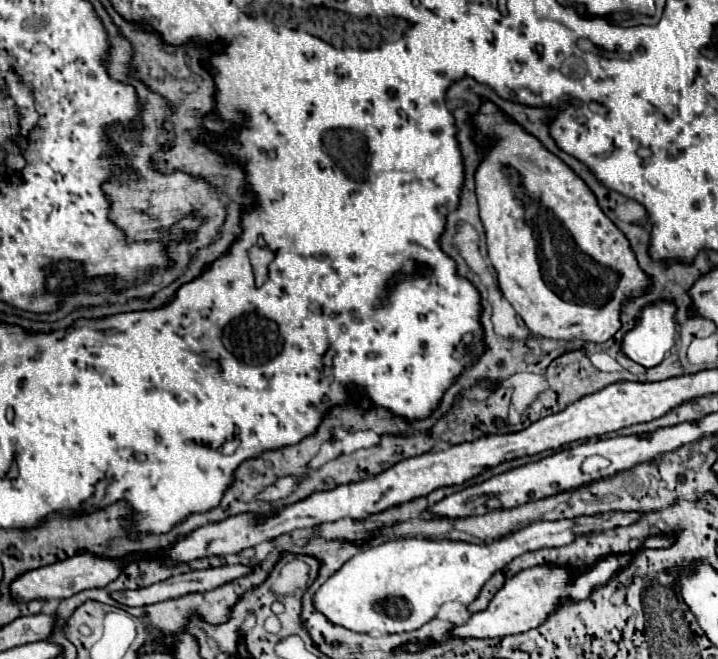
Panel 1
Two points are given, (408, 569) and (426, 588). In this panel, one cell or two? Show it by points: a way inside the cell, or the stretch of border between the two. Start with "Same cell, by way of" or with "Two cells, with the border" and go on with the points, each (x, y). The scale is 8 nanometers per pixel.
Same cell, by way of (413, 583)

